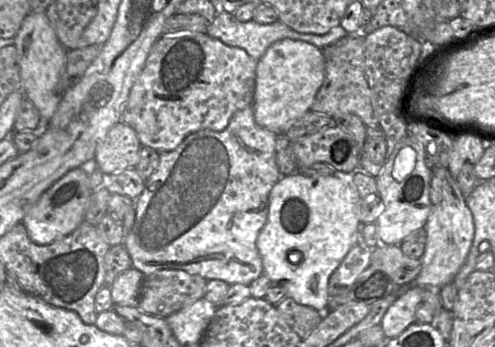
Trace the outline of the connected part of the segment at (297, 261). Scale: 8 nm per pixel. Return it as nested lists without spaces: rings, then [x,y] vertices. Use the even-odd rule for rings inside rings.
[[[301,173],[283,175],[271,189],[269,194],[267,221],[264,227],[261,229],[256,241],[257,249],[263,262],[263,274],[265,274],[273,284],[282,285],[286,289],[287,297],[291,297],[297,303],[312,307],[323,313],[327,309],[330,298],[328,293],[329,278],[341,264],[342,260],[345,258],[353,245],[357,242],[360,229],[361,222],[359,220],[359,196],[354,183],[353,186],[350,186],[349,183],[345,183],[334,174],[328,176],[310,176]]]

